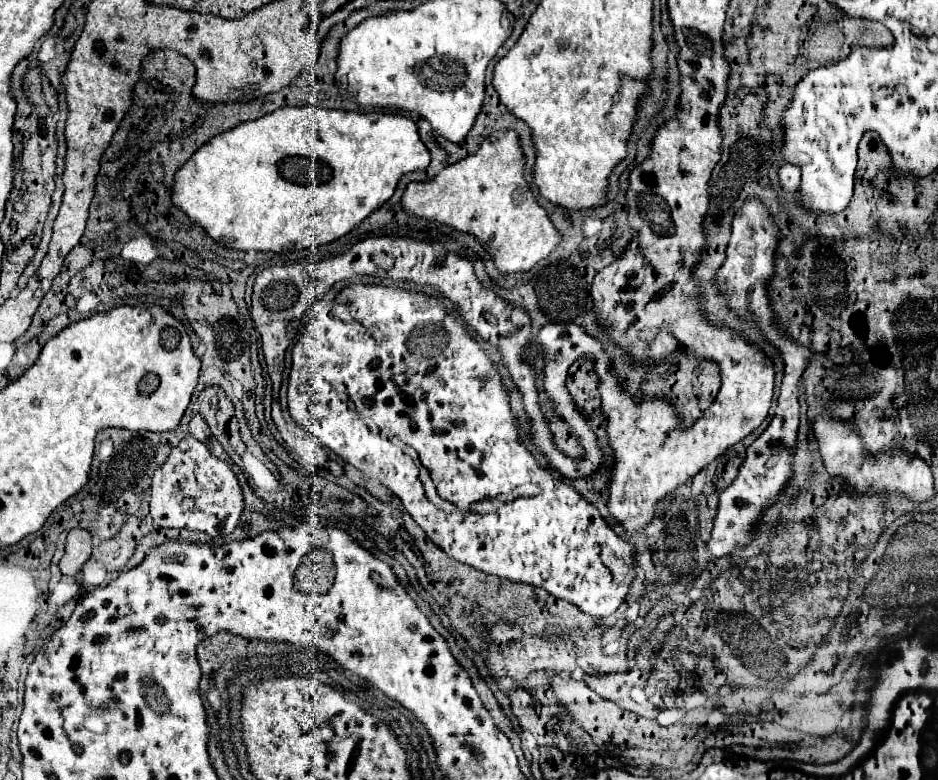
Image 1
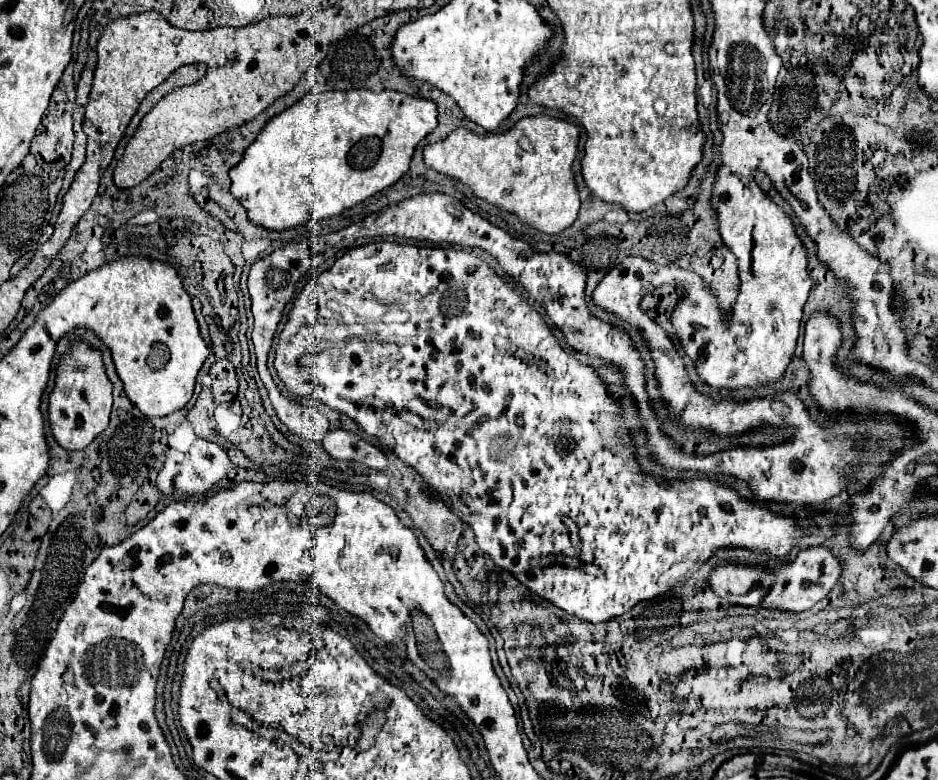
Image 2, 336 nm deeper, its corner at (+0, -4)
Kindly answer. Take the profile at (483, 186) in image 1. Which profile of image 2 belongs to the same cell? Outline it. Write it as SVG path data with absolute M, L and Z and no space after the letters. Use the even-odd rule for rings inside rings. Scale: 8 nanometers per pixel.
M549 115L523 117L505 133L477 135L467 129L427 145L423 161L433 171L467 185L479 199L515 215L521 223L545 235L559 235L573 225L579 213L579 193L571 165L577 157L579 127Z

